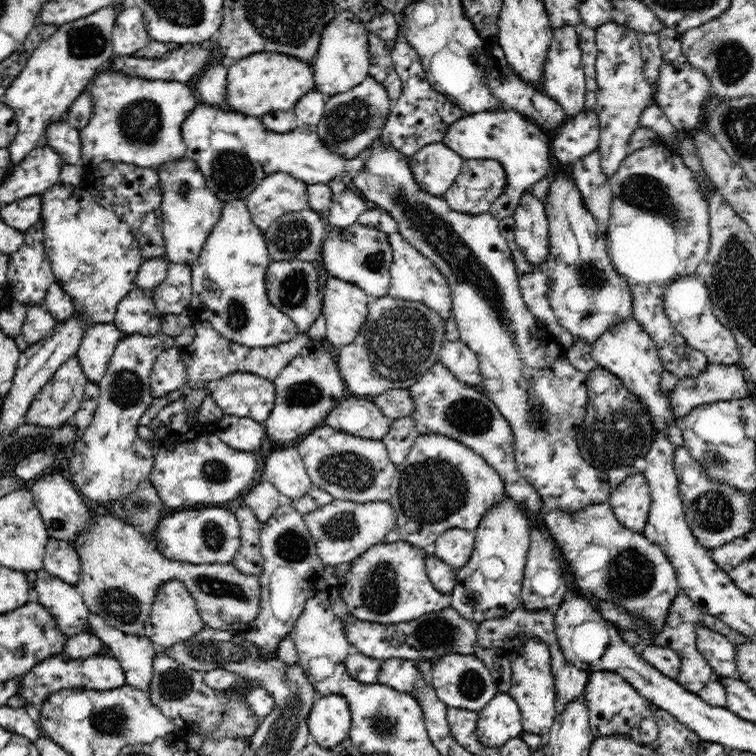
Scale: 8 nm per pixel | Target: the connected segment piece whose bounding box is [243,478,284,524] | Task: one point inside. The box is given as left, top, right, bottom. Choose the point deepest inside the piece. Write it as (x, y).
(264, 498)

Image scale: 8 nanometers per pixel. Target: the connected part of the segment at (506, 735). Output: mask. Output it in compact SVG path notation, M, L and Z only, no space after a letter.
M510 693L496 696L478 711L477 736L487 749L500 749L512 739L520 737L523 730L521 711Z

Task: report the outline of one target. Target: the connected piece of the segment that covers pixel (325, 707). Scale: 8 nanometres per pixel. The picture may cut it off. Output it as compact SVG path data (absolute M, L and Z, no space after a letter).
M330 694L318 697L308 716L310 741L323 748L334 748L348 738L352 724L351 711L344 696Z

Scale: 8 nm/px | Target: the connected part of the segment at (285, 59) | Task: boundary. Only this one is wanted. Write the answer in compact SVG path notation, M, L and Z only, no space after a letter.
M259 52L238 59L227 69L226 102L223 108L260 118L272 111L290 111L307 92L315 90L313 65L294 56Z

